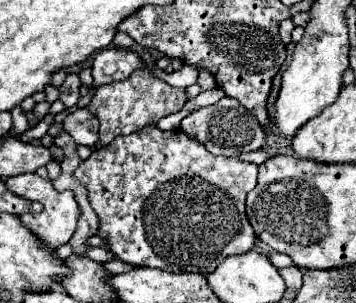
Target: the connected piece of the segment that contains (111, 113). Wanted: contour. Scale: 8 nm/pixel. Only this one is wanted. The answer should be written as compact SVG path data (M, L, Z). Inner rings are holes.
M143 68L143 70L133 72L127 80L97 88L97 92L95 92L95 96L87 108L91 112L95 112L95 116L99 118L98 142L102 146L107 146L117 136L133 134L145 126L149 126L149 124L159 122L161 118L165 118L169 114L179 112L187 100L189 98L187 98L185 88L173 88L167 82L155 78L147 68Z

